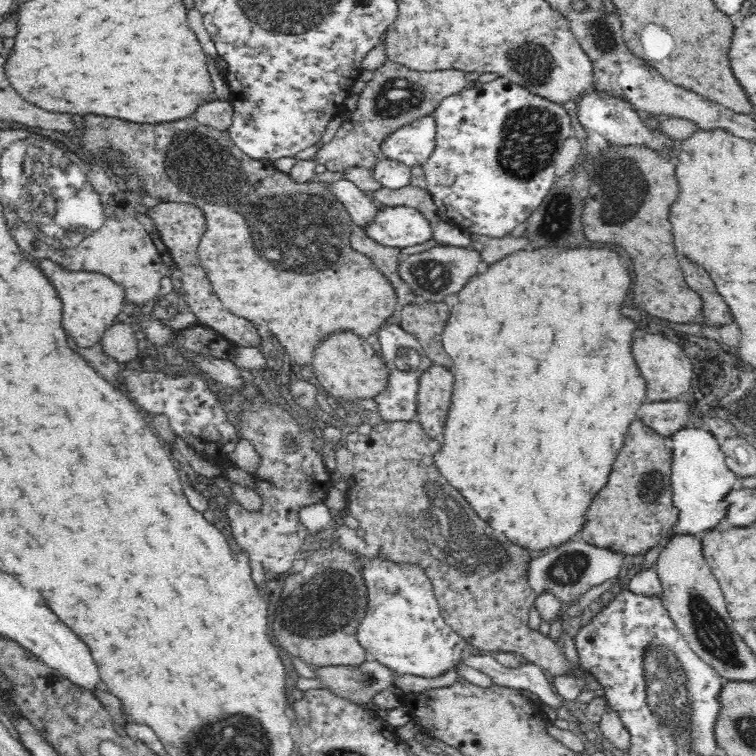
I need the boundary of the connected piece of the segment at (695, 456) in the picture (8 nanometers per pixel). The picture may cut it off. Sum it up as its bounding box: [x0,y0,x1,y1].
[621,425,739,588]

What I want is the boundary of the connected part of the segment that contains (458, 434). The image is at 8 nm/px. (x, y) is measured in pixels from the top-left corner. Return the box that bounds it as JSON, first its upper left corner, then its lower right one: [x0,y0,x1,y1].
[438,246,647,550]

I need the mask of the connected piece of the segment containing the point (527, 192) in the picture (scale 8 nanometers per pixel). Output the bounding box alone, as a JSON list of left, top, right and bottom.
[421,78,574,236]

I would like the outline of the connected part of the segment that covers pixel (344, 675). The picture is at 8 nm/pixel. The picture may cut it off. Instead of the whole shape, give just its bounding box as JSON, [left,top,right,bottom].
[314,660,399,704]

